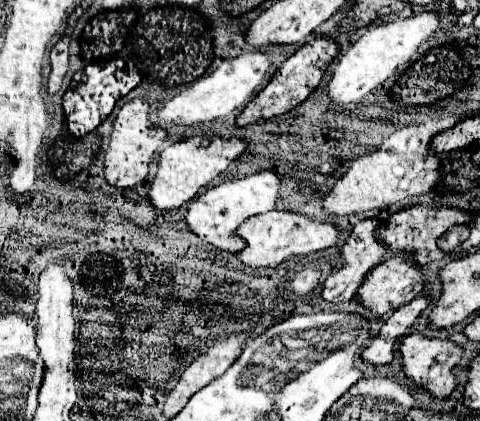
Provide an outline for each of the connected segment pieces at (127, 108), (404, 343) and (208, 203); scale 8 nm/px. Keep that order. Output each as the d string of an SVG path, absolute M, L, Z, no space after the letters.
M134 99L126 103L120 113L116 115L112 123L112 133L110 133L110 143L104 151L104 179L108 185L126 189L134 187L140 181L144 181L148 173L148 163L154 155L154 149L166 139L166 131L152 125L148 119L150 105L146 99Z
M414 333L400 341L398 353L400 353L400 365L402 365L404 377L412 381L414 385L422 387L424 391L428 391L434 399L446 399L456 387L456 379L452 371L462 357L462 349L458 345L444 341L444 339L428 339L428 337Z
M262 171L242 179L232 179L232 181L214 185L212 189L196 195L196 199L188 203L188 209L184 215L186 227L190 233L198 235L202 241L214 245L216 249L238 253L246 243L244 239L234 235L234 229L248 217L274 209L278 189L280 189L280 177L276 171Z

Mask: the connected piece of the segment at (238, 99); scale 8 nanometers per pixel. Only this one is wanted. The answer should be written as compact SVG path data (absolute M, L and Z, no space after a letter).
M244 49L236 59L224 61L216 71L196 79L184 91L180 91L172 99L168 99L162 105L162 109L158 111L156 123L160 127L166 127L168 123L192 127L198 123L210 123L210 121L222 119L222 117L230 115L232 111L236 111L238 107L242 107L250 99L254 89L262 83L268 67L270 67L268 53L260 53L256 49Z

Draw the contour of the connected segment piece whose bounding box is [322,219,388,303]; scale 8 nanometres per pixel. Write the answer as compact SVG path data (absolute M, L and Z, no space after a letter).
M364 219L360 223L356 223L350 229L350 237L346 239L344 247L340 249L340 259L342 259L342 267L334 269L328 279L322 283L322 299L328 303L342 303L342 301L350 301L354 297L354 291L358 289L358 285L362 283L366 271L370 271L372 267L376 267L378 263L382 263L384 253L388 251L384 243L380 243L374 237L374 231L382 225L380 219Z

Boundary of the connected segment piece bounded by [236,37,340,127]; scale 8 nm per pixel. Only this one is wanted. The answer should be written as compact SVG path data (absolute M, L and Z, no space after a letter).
M328 37L310 39L308 45L298 49L292 57L288 57L280 65L280 69L274 73L272 81L244 107L244 111L236 117L236 127L246 127L250 123L280 117L280 115L288 113L290 109L294 109L296 105L300 105L314 91L314 87L320 83L326 67L330 65L330 61L334 59L334 55L338 51L340 51L340 45L336 41L332 41L332 39L328 39Z

